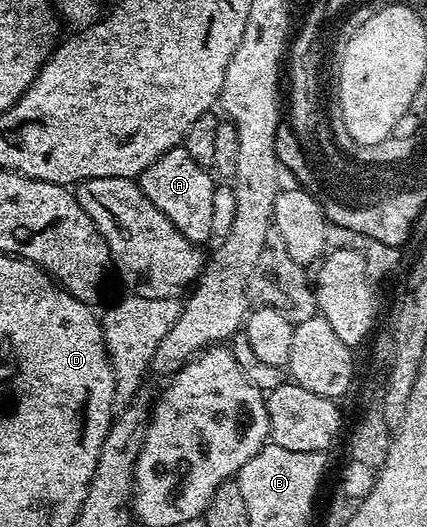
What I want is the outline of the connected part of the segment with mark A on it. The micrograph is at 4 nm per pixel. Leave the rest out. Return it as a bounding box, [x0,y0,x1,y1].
[138,146,214,245]

